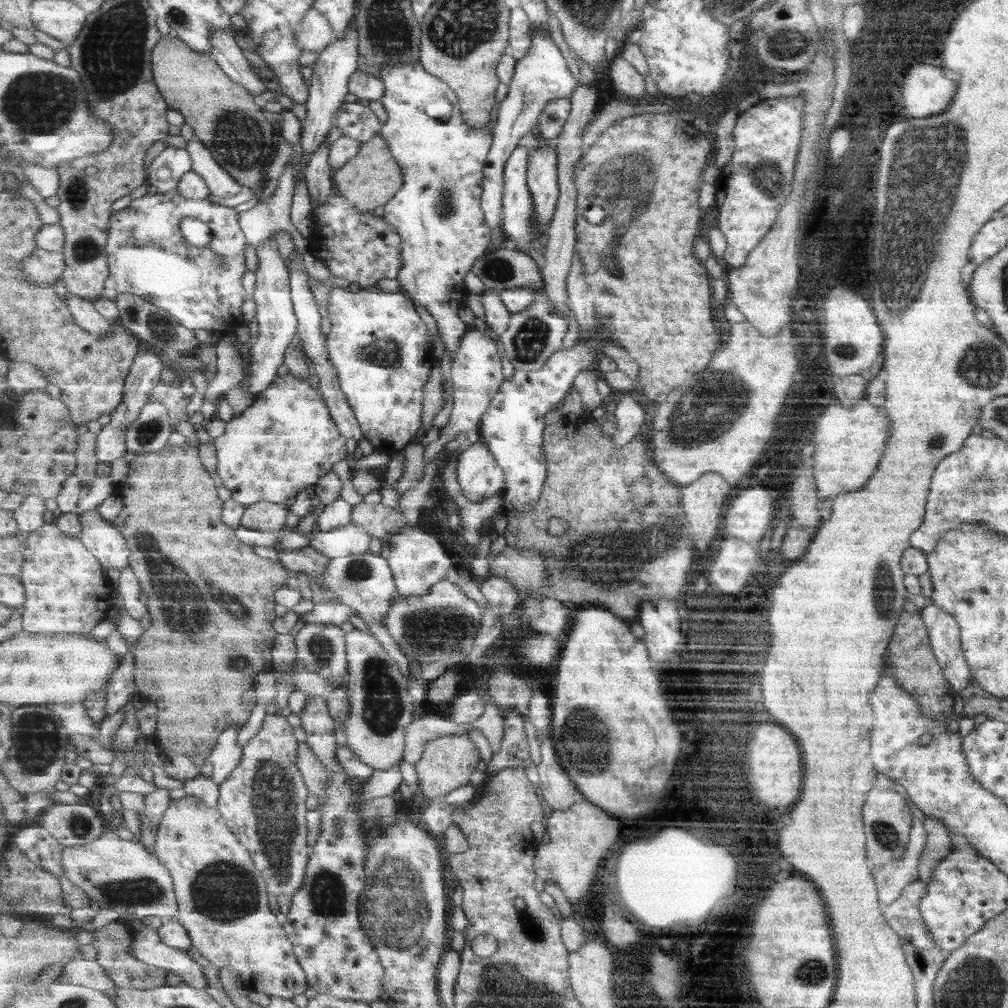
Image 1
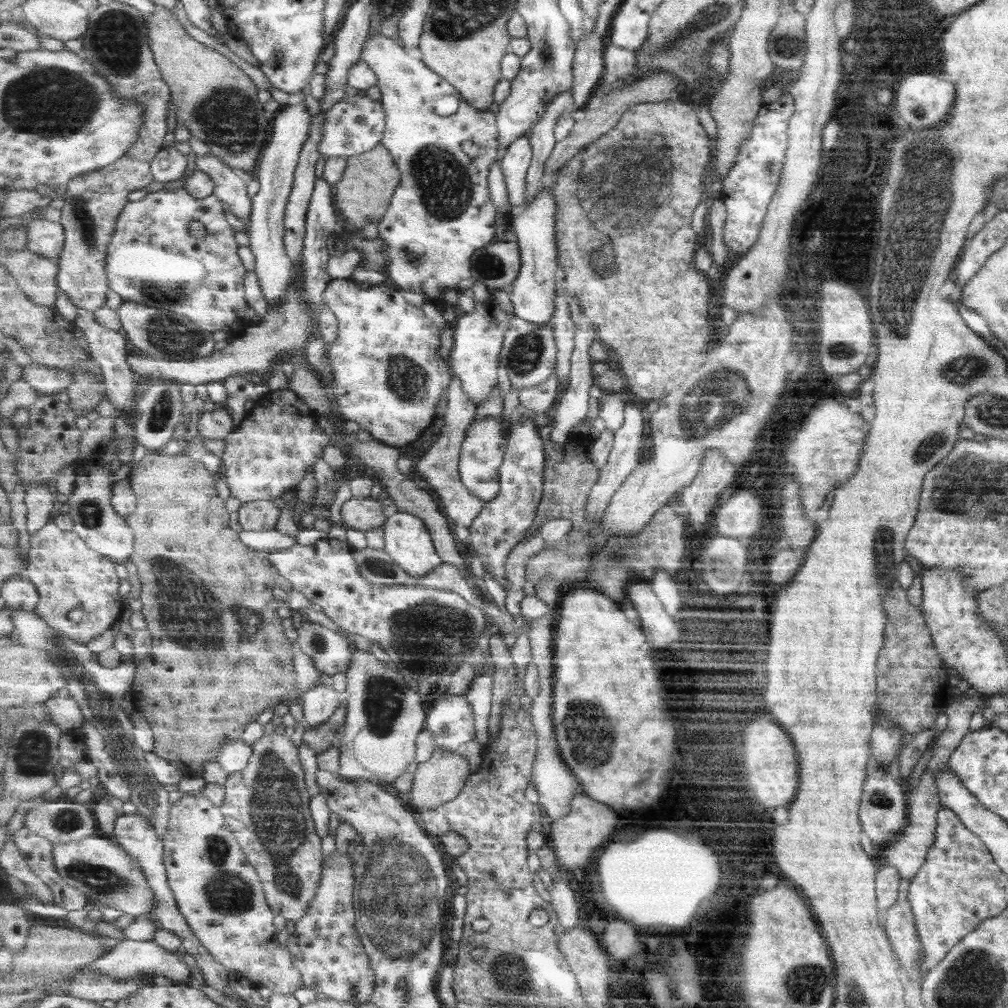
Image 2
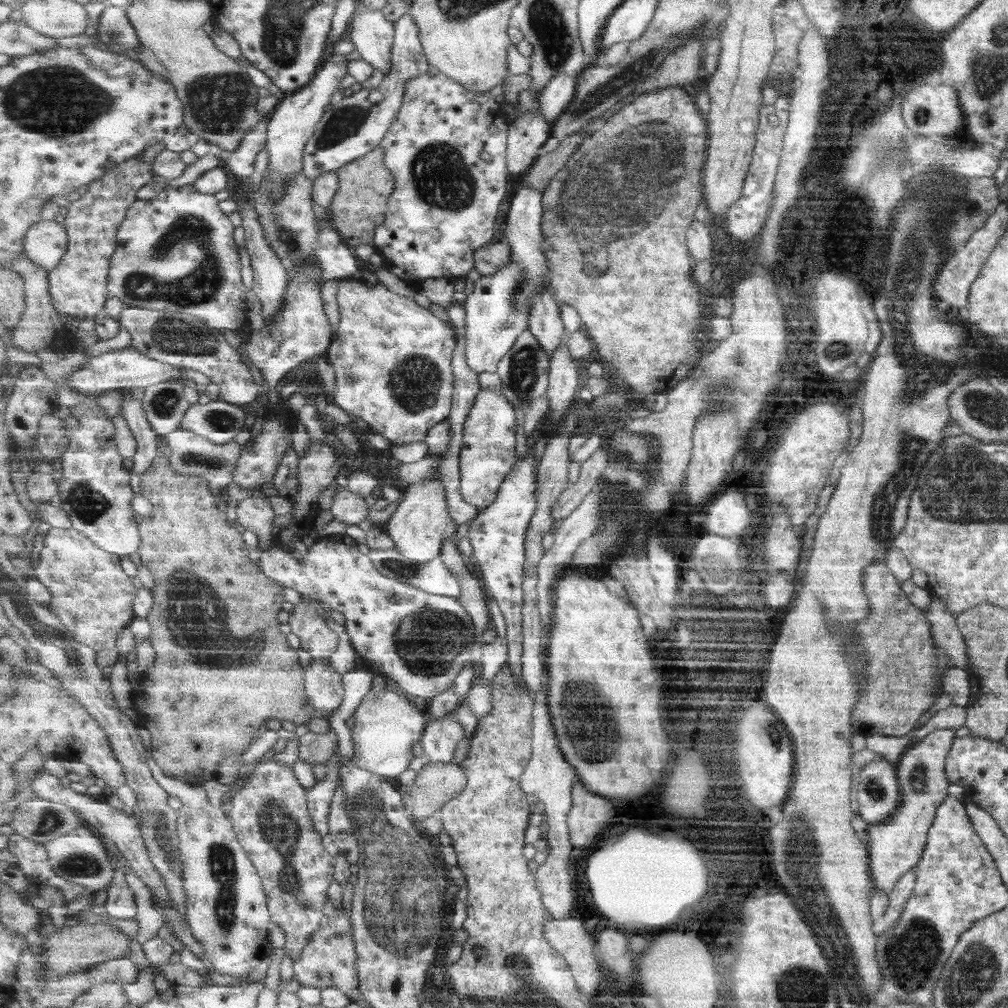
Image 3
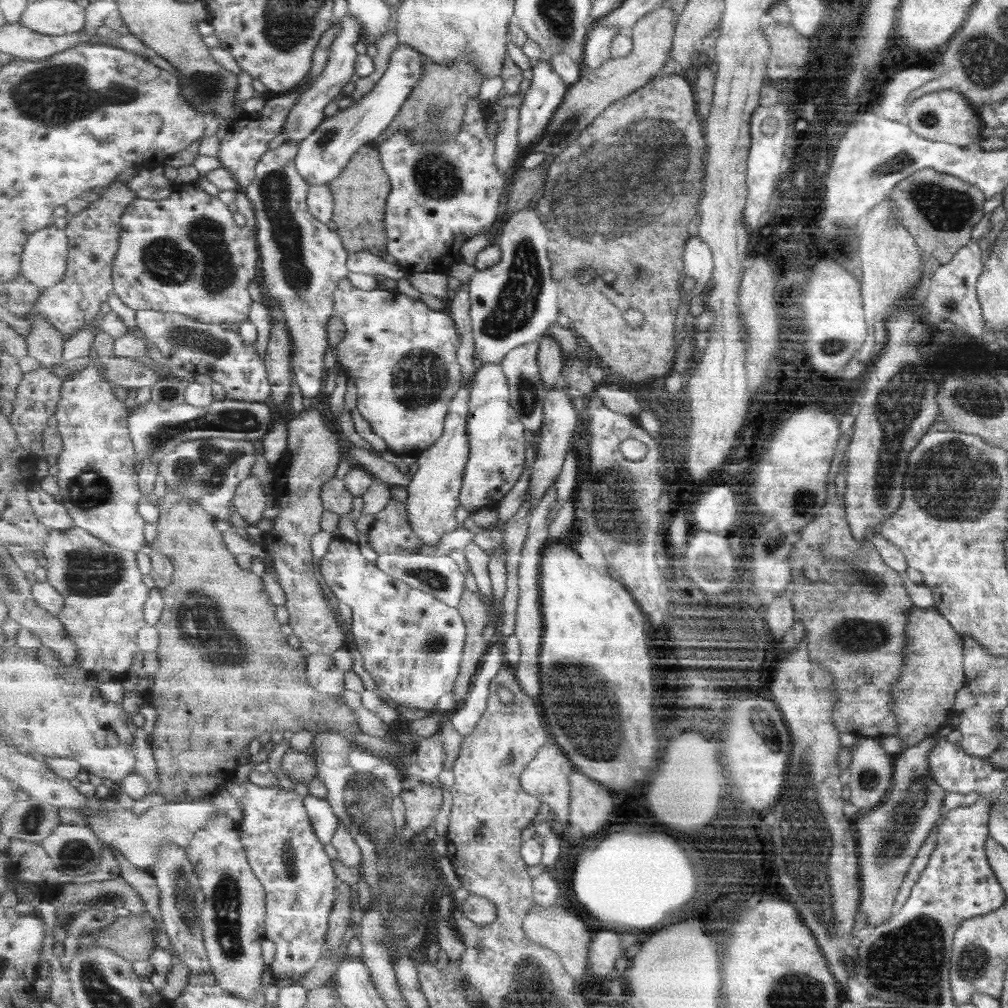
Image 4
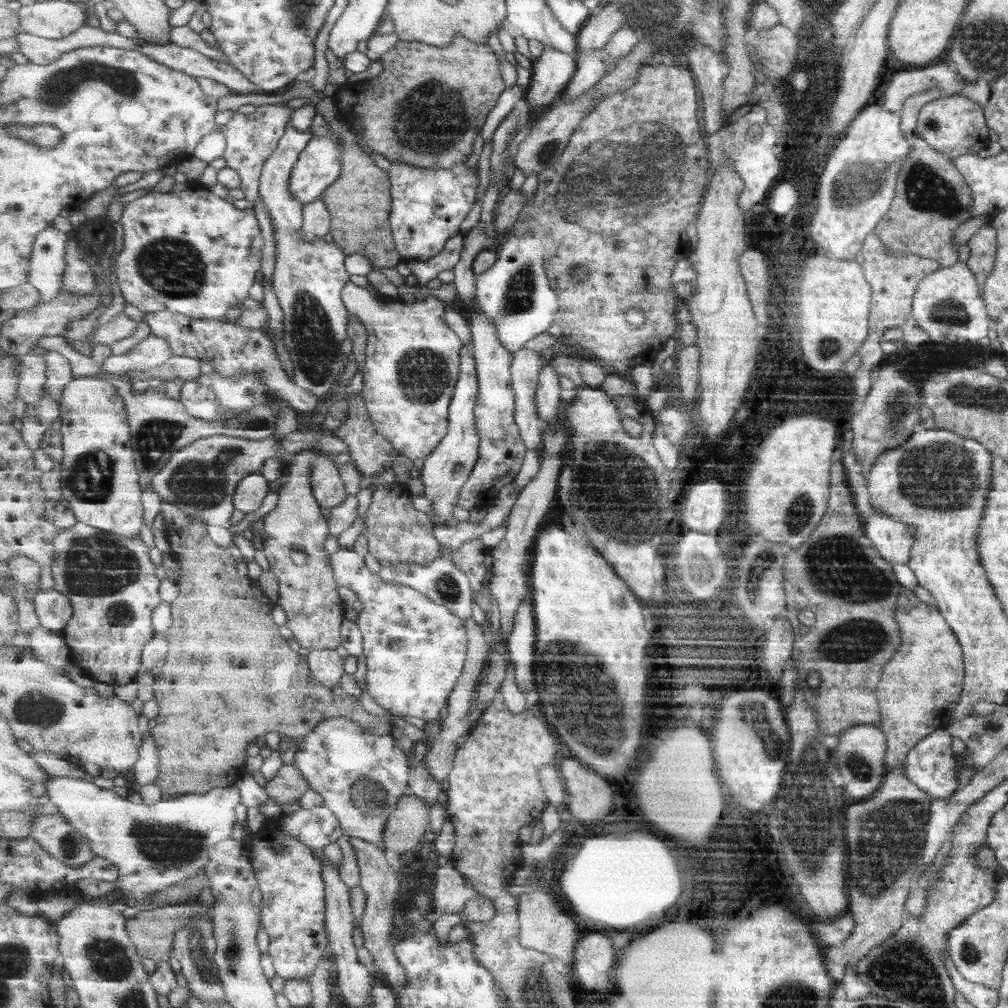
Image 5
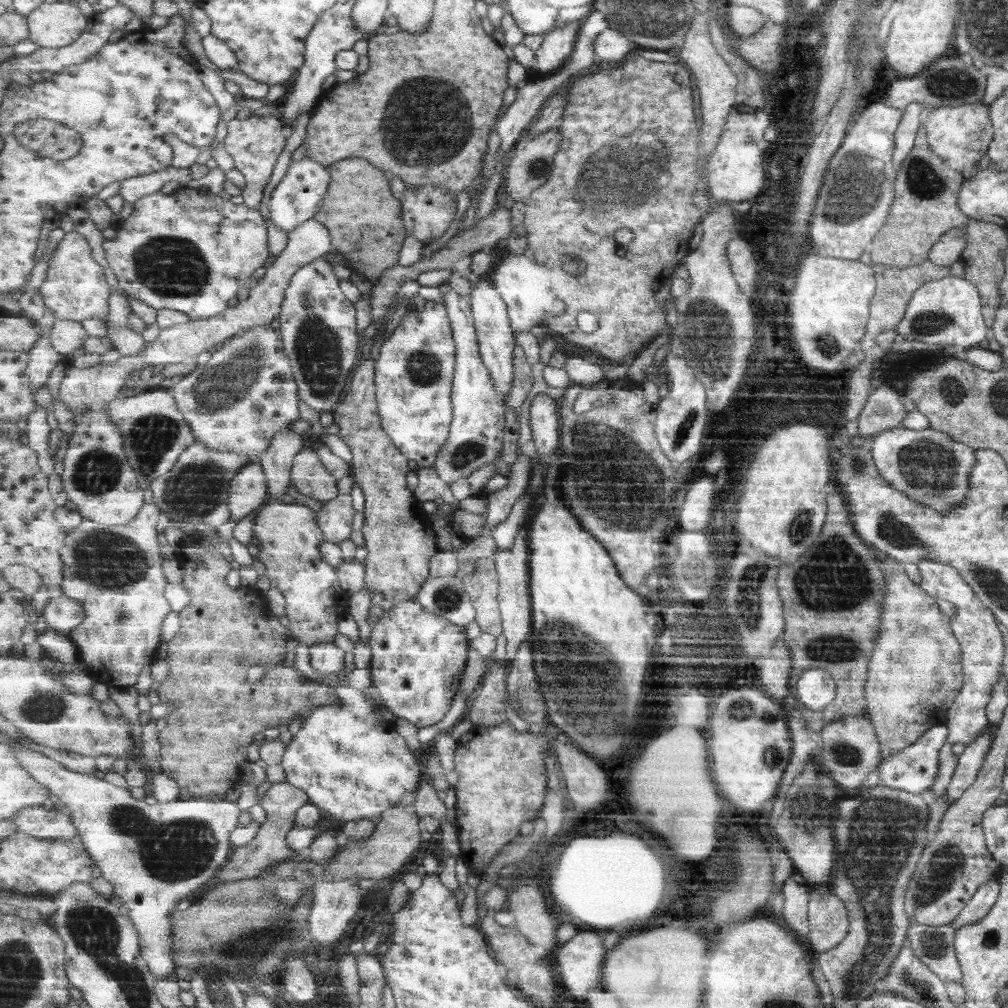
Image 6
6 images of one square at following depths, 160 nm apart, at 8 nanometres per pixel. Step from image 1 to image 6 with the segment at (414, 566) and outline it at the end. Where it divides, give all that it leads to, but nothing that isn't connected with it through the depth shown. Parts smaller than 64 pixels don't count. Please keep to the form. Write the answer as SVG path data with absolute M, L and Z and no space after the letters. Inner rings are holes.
M450 289L442 294L442 299L451 319L457 349L452 387L454 420L449 439L433 467L441 480L452 485L455 481L464 482L478 468L494 460L496 456L500 456L503 440L505 440L505 418L507 418L505 412L509 407L506 407L504 396L498 391L490 368L482 359L478 330L469 298Z

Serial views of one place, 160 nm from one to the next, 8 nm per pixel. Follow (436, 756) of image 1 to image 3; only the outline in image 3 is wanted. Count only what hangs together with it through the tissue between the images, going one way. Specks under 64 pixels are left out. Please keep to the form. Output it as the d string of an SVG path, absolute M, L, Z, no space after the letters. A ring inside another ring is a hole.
M428 763L412 786L410 809L418 821L441 812L468 785L468 777L456 763Z

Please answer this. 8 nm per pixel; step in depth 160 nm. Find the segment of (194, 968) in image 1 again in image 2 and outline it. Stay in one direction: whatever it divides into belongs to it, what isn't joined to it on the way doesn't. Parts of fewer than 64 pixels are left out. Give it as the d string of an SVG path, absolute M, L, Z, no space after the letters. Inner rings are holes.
M125 938L118 944L118 947L112 948L101 958L95 959L92 962L92 968L96 972L102 972L104 976L119 979L139 979L144 975L160 975L169 979L174 984L189 982L191 970L189 966L179 959L174 952L163 948L154 940L131 940Z

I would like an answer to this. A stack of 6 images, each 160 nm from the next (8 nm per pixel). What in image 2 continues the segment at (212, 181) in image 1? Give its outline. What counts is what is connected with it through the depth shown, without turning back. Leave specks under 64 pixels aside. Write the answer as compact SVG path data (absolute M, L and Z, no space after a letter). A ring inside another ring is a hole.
M211 153L196 158L196 169L211 176L211 180L215 182L214 195L229 205L232 214L250 225L253 208L252 198L247 194L247 177Z

